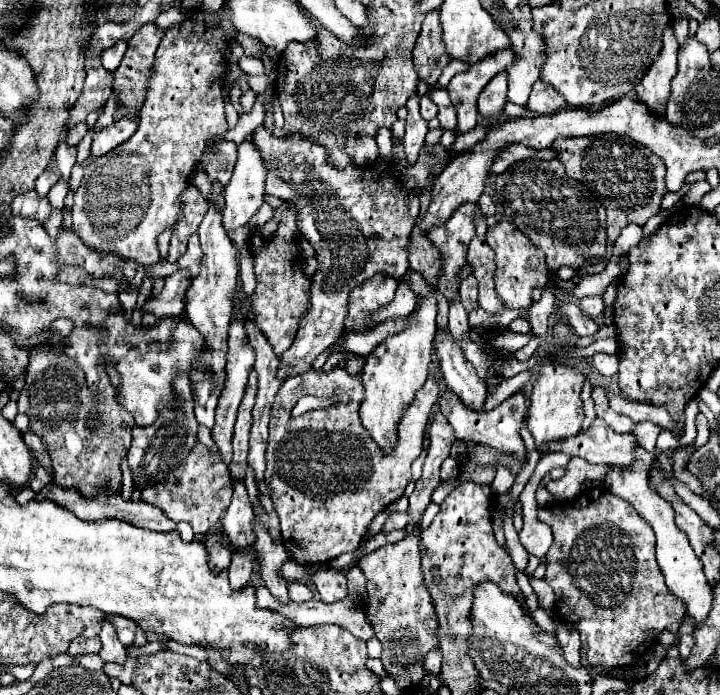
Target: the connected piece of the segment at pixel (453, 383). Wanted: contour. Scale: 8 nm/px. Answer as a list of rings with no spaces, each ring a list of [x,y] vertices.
[[[438,330],[434,344],[436,344],[436,358],[442,366],[446,386],[460,396],[464,406],[476,412],[482,410],[488,396],[486,382],[478,376],[474,366],[464,358],[460,346],[452,340],[450,332]]]

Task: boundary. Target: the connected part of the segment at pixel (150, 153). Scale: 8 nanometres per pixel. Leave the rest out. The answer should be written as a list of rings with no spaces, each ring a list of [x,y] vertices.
[[[226,8],[190,18],[180,26],[168,28],[158,50],[154,72],[148,82],[148,98],[140,110],[138,130],[130,140],[114,148],[108,156],[92,158],[86,164],[84,178],[80,188],[74,192],[74,232],[82,238],[88,248],[94,250],[112,250],[124,258],[136,258],[142,266],[156,264],[160,260],[156,238],[164,228],[174,226],[180,214],[180,192],[190,184],[190,174],[198,166],[206,138],[224,136],[228,130],[224,104],[222,104],[222,80],[228,74],[228,44],[238,34],[232,26]]]

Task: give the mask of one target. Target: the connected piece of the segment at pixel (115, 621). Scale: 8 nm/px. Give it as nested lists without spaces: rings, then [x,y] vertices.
[[[106,616],[108,622],[112,622],[112,626],[116,628],[116,634],[118,634],[118,640],[124,644],[124,646],[130,646],[132,640],[134,640],[134,632],[138,628],[138,624],[134,624],[132,620],[126,620],[122,616]]]

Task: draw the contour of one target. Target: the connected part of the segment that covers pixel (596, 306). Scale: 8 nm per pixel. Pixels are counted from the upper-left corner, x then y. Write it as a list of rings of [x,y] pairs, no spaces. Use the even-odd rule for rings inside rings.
[[[586,296],[586,298],[582,298],[580,300],[580,308],[588,316],[592,316],[594,320],[598,320],[600,316],[604,316],[604,312],[606,312],[606,304],[604,304],[602,296],[594,296],[594,298],[592,296]]]

